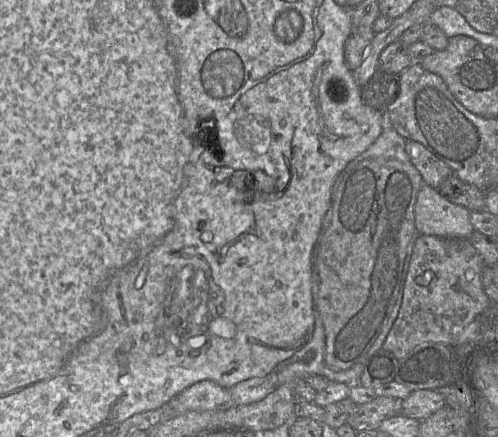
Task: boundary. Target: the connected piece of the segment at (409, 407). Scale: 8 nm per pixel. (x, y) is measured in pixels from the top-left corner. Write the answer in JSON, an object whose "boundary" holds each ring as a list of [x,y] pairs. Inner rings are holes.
{"boundary":[[[432,389],[415,390],[402,401],[400,414],[421,421],[444,406],[444,397],[438,391]]]}

